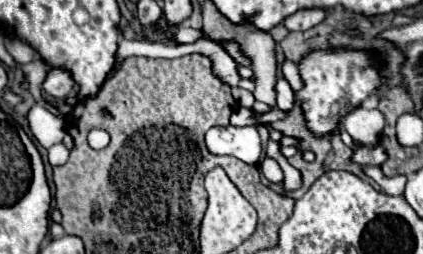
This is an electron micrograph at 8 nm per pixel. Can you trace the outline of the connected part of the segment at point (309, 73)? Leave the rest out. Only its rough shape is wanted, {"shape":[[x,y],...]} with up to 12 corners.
{"shape":[[313,51],[301,61],[303,113],[327,135],[379,73],[365,51]]}

